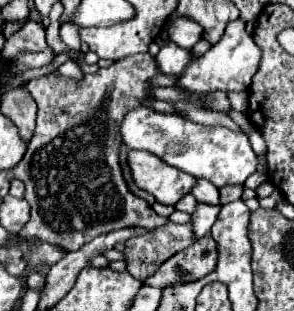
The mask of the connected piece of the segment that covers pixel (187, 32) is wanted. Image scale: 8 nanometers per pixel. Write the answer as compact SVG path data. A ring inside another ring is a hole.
M176 18L176 20L170 20L164 30L168 32L168 36L172 38L172 42L176 42L180 48L192 48L202 36L202 26L192 22L192 18Z

